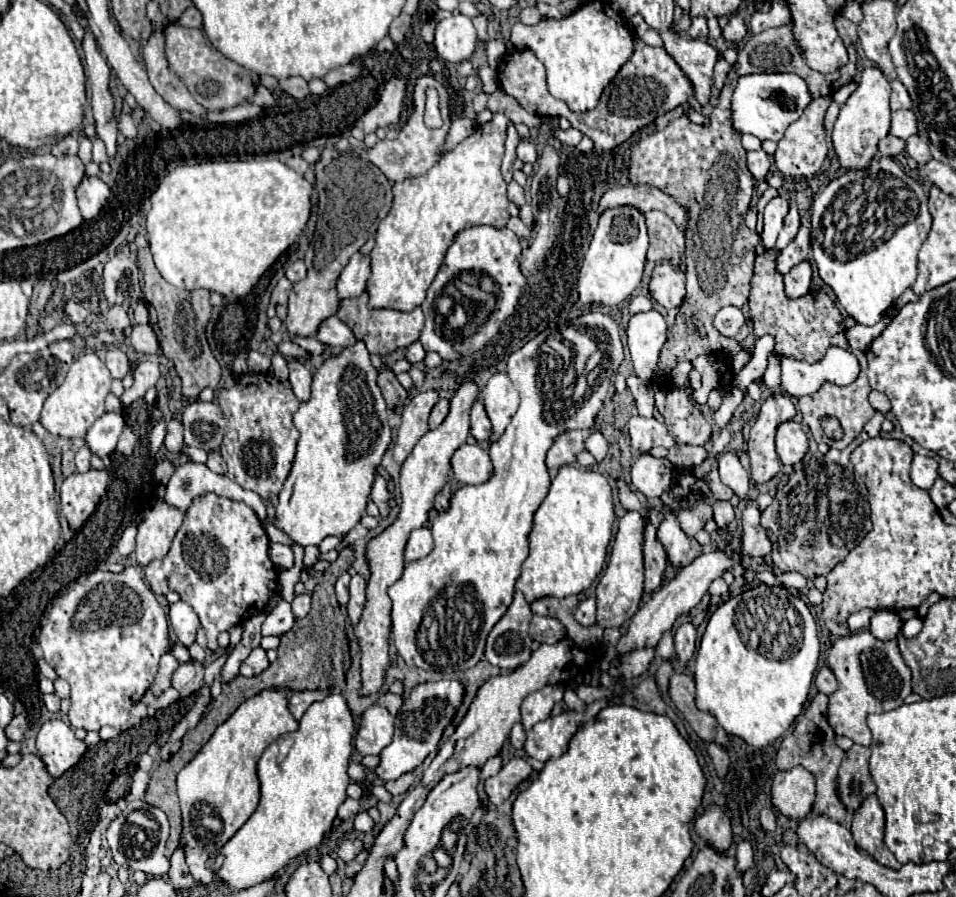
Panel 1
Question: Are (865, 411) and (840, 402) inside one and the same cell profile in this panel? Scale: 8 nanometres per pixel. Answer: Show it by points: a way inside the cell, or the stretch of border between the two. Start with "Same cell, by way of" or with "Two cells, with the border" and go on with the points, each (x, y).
Same cell, by way of (842, 411)

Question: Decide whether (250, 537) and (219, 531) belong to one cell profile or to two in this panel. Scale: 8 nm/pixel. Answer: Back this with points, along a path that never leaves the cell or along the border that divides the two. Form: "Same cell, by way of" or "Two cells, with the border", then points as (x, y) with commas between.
Same cell, by way of (236, 529)

